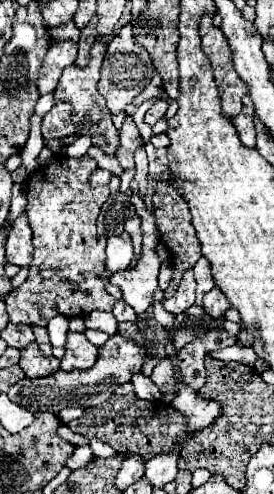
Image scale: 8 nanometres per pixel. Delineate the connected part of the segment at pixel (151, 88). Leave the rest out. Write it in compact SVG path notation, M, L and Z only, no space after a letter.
M156 73L146 88L135 97L133 104L141 104L144 100L150 100L157 97L163 89L161 76Z

